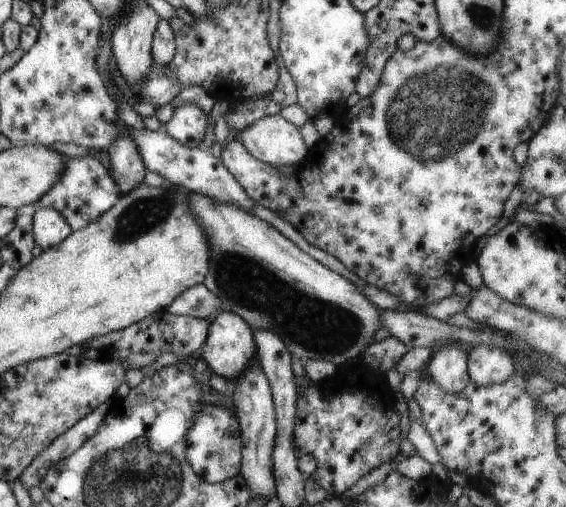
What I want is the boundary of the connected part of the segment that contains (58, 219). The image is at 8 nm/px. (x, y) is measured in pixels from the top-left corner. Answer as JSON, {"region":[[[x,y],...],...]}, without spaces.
{"region":[[[36,205],[33,212],[33,237],[40,248],[52,248],[70,233],[68,223],[54,209],[43,209]]]}

